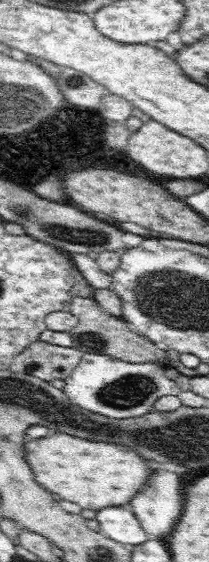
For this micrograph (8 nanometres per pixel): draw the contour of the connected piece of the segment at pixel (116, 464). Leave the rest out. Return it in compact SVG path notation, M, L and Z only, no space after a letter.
M53 432L47 437L27 439L23 443L23 459L35 479L35 483L45 492L55 493L73 501L82 509L99 511L111 505L128 506L132 496L139 491L139 481L143 481L143 473L147 473L149 461L139 457L139 453L131 453L131 449L123 449L123 445L109 445L101 441L83 441L81 437L71 437L67 433Z

